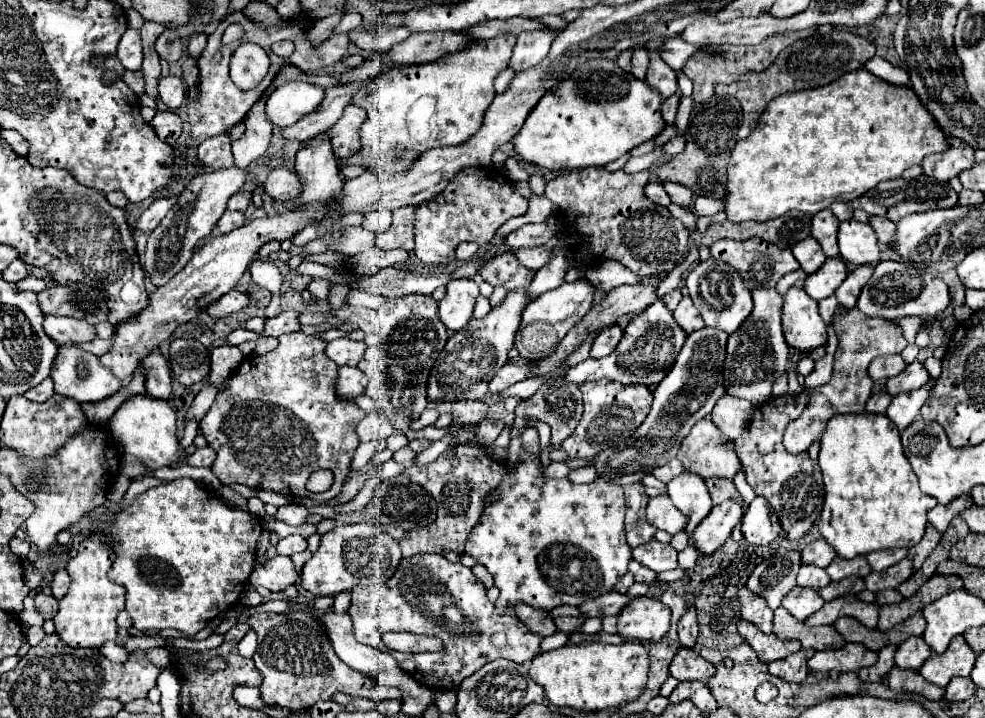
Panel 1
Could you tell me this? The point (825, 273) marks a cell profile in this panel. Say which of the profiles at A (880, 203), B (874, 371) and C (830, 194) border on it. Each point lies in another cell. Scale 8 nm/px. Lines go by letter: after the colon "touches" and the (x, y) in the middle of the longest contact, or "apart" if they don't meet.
A: apart
B: apart
C: apart

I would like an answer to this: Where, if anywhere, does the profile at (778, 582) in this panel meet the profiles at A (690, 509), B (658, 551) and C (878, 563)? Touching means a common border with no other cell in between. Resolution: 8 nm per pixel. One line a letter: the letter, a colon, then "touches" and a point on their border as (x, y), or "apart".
A: apart
B: apart
C: apart

